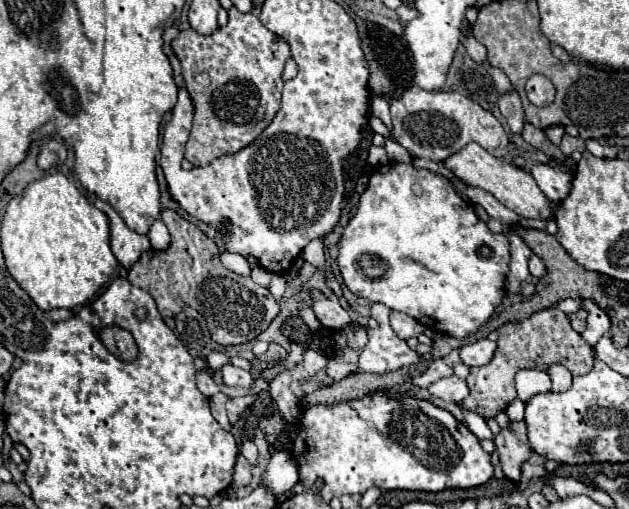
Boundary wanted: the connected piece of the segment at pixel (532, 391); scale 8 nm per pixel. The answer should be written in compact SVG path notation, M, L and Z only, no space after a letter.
M521 370L517 376L515 376L515 382L517 382L517 398L526 404L537 394L541 392L549 392L551 384L545 382L545 372L539 372L539 370Z

